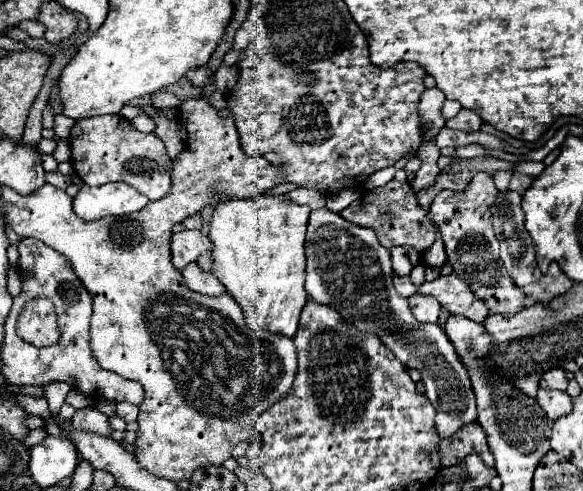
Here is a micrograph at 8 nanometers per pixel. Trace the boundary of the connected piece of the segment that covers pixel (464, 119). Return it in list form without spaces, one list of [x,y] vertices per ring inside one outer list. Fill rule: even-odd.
[[[462,109],[456,117],[446,121],[448,129],[458,129],[458,131],[466,131],[466,133],[480,131],[480,125],[482,125],[482,119],[474,111],[468,111],[468,109]]]

